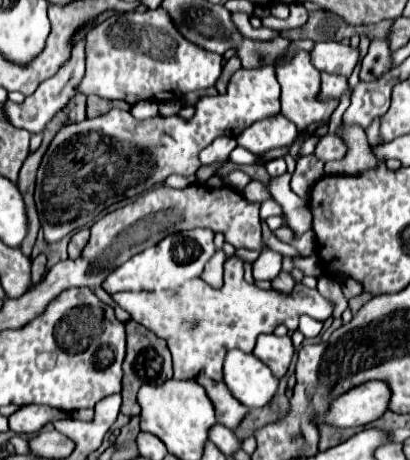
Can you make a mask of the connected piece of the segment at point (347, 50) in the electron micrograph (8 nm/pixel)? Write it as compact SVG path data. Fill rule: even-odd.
M327 41L327 43L317 43L311 61L319 71L327 73L337 73L349 77L359 63L359 47Z

